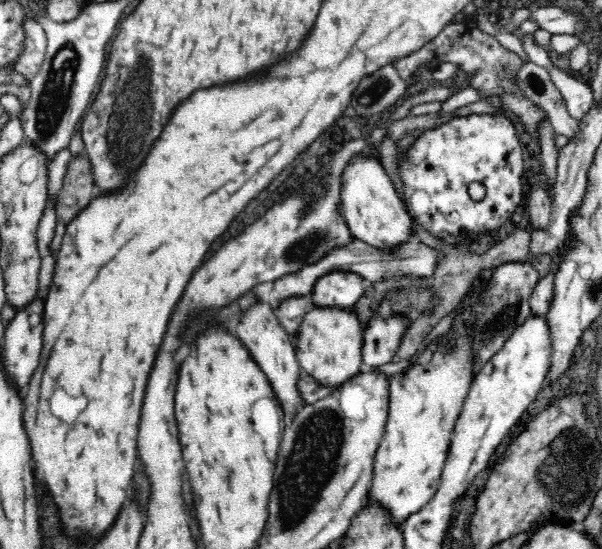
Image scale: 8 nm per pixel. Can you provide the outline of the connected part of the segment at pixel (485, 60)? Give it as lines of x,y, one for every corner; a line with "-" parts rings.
457,22
445,25
445,29
425,43
422,49
407,58
396,60
392,65
399,73
401,80
407,80
415,73
417,67
426,65
431,60
436,59
439,62
452,63
457,68
463,70
468,77
468,86
481,92
481,100
489,96
499,96
502,100
504,113
513,112
515,116
521,119
521,125
525,126
528,132
537,133
542,122
548,118
547,113
533,104
533,101
523,94
523,91
516,85
516,74
524,62
513,51
508,51
499,44
497,38
479,30
478,28
467,29
465,25

